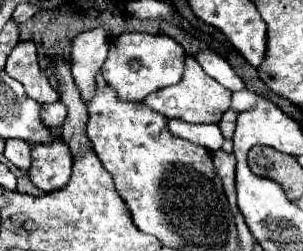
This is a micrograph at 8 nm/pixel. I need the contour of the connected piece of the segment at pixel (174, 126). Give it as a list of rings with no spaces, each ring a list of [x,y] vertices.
[[[170,118],[168,130],[178,138],[186,138],[194,144],[208,148],[210,152],[220,150],[224,144],[224,136],[220,134],[218,126],[194,126],[194,124],[186,124],[186,122],[180,122],[176,118]]]

